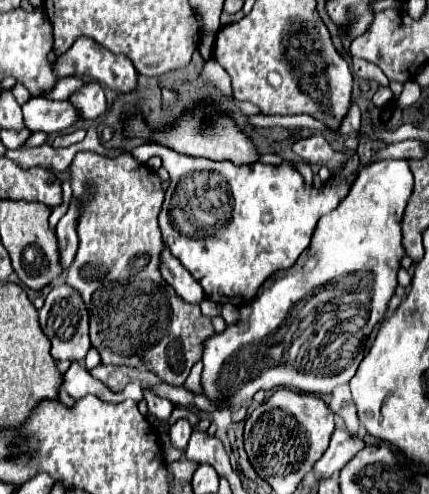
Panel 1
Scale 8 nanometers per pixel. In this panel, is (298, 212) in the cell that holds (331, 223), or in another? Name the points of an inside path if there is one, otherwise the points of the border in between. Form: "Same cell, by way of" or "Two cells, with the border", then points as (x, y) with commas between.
Two cells, with the border (263, 284), (274, 272), (291, 268), (296, 263), (302, 252), (310, 245), (312, 234), (320, 218), (335, 210), (338, 204), (348, 195), (356, 174)

